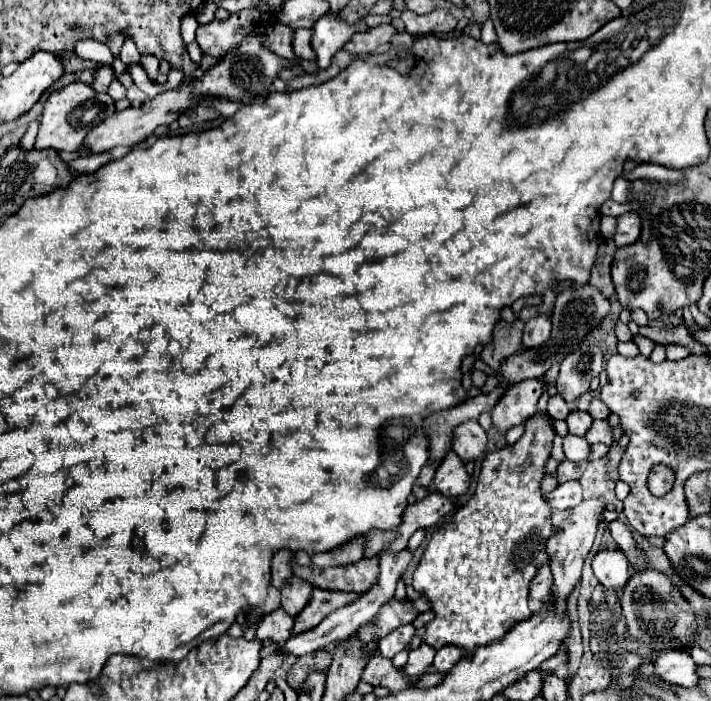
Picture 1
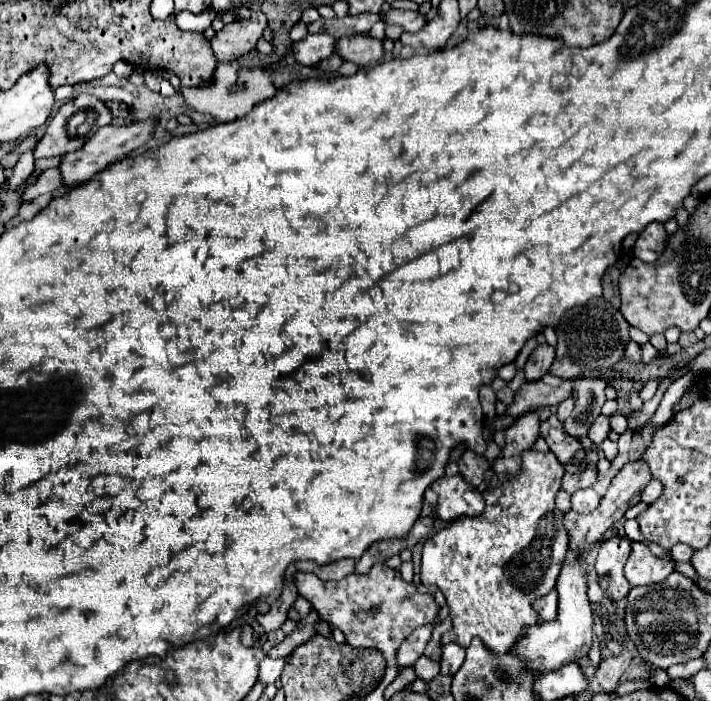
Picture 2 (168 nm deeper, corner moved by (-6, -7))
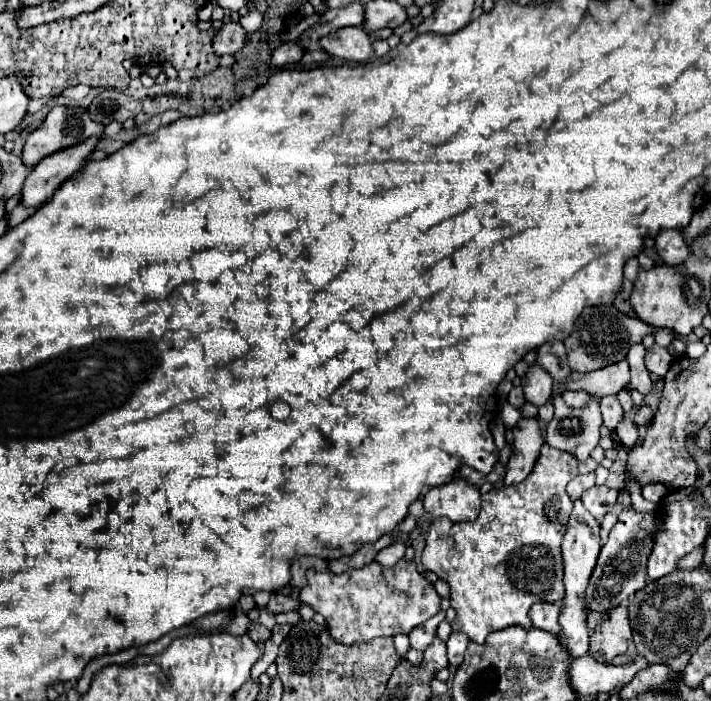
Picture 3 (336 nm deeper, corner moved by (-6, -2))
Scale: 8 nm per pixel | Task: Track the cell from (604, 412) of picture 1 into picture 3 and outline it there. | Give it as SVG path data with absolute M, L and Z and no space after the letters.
M623 417L621 419L621 423L617 425L617 437L621 439L621 443L625 445L625 447L633 447L635 443L637 443L637 437L639 437L639 433L637 433L637 425L631 421L631 419L627 419L627 417Z

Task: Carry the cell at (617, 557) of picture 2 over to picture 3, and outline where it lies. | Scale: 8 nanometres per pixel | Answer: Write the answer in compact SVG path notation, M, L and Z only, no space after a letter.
M631 505L619 513L619 521L617 521L617 525L611 529L611 533L609 533L609 537L607 537L607 543L603 545L603 549L601 549L601 553L599 553L597 565L595 565L595 569L593 569L593 575L591 575L591 579L589 579L589 587L585 589L585 609L587 609L587 611L607 613L609 609L613 609L613 607L621 605L625 599L629 599L629 595L633 595L633 593L637 593L641 587L645 587L645 577L647 577L647 559L649 559L649 551L653 551L653 523L657 523L657 513L659 513L659 509L649 511L649 513L639 513L639 511L635 511Z

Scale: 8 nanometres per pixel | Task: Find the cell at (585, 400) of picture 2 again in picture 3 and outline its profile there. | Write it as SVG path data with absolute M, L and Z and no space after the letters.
M593 399L583 409L573 411L555 411L553 421L547 425L547 443L555 449L573 453L579 461L587 461L589 453L599 443L601 429L601 411L599 401Z

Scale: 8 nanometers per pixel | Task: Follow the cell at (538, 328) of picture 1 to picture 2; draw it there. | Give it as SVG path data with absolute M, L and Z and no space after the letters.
M541 344L537 346L531 356L527 358L525 364L525 378L527 380L539 380L549 372L549 366L553 364L555 358L555 348L549 344Z

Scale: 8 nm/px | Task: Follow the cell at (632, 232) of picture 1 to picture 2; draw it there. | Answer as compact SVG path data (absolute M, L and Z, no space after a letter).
M653 222L635 240L633 256L635 258L641 258L643 262L655 262L661 256L661 252L663 252L665 240L667 240L667 232L665 232L663 224Z

